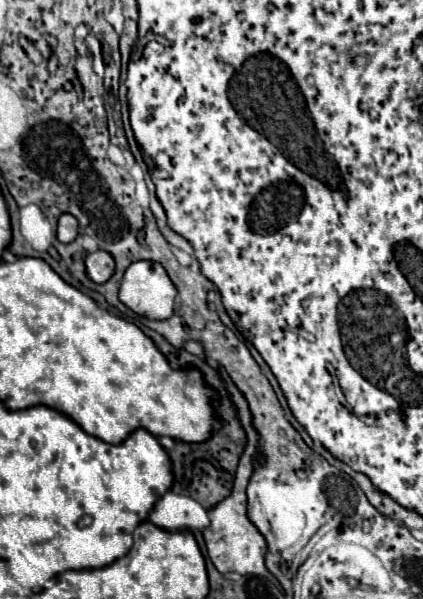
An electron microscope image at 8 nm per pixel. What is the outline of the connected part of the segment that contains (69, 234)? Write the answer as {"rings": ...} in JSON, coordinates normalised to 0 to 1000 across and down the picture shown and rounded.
{"rings":[[[151,356],[137,369],[137,402],[147,406],[165,406],[175,402],[184,392],[184,369],[175,359],[165,356]]]}

